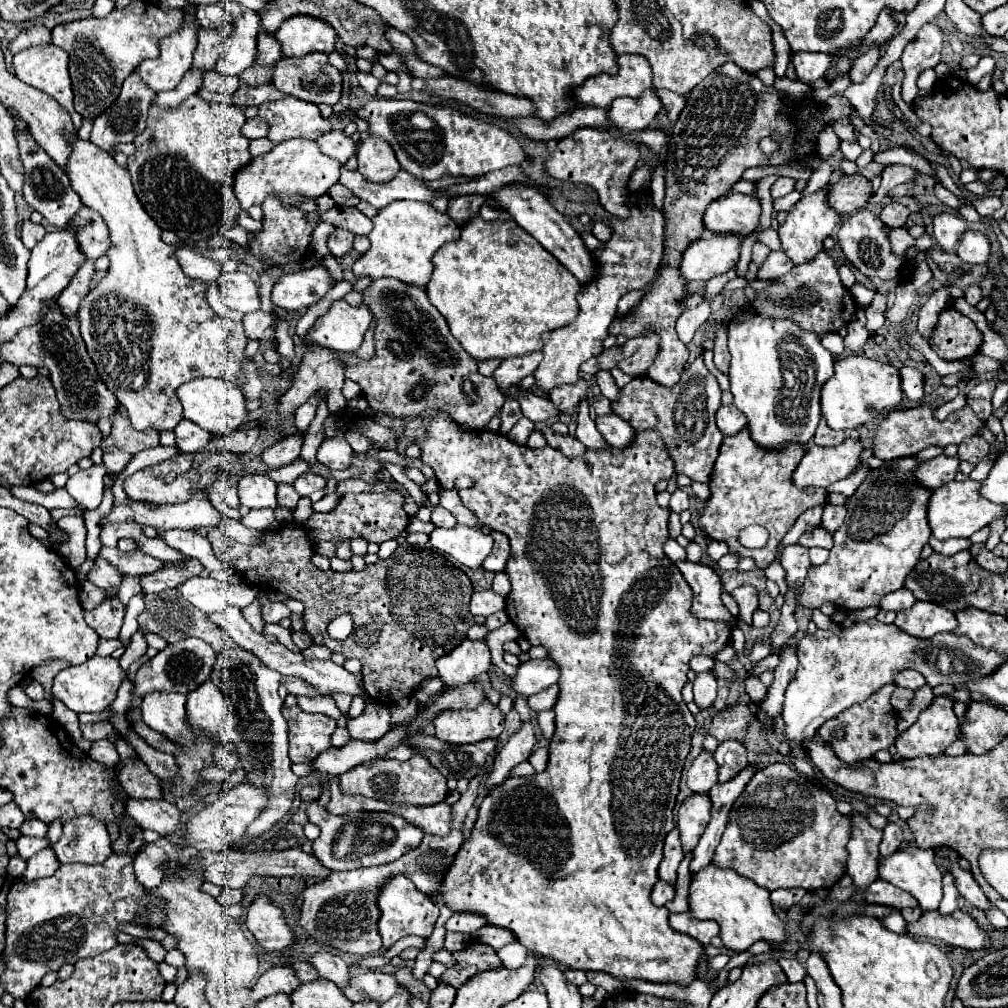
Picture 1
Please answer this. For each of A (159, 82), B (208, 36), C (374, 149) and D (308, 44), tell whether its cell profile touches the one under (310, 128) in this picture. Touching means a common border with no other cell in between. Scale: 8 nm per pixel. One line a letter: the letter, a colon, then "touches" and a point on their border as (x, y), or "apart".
A: apart
B: apart
C: apart
D: apart

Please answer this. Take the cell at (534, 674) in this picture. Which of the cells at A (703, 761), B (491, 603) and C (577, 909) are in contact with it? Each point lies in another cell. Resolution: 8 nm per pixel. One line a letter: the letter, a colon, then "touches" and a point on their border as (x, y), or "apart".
A: apart
B: apart
C: touches (558, 667)

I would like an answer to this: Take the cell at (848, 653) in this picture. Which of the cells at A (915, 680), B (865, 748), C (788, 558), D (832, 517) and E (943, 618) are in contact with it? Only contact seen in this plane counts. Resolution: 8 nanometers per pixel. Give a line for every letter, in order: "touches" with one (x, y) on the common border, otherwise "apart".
A: touches (912, 669)
B: touches (852, 706)
C: apart
D: apart
E: touches (917, 636)

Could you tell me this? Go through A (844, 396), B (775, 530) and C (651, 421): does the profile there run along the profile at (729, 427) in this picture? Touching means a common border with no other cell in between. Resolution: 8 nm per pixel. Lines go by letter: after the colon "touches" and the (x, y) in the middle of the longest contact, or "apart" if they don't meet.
A: apart
B: touches (736, 432)
C: touches (716, 422)

